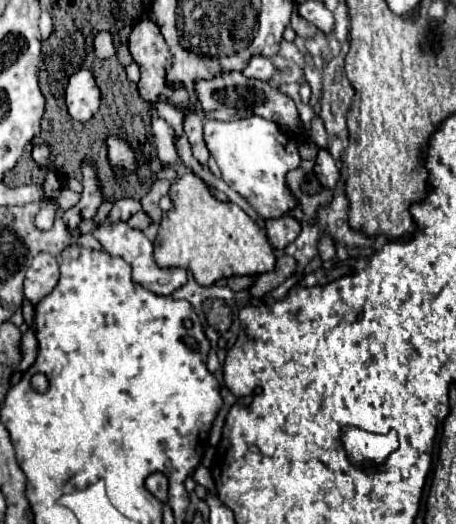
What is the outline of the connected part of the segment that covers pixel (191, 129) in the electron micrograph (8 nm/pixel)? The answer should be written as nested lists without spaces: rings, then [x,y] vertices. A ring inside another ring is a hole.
[[[190,115],[186,117],[184,121],[184,131],[186,131],[186,137],[192,145],[192,151],[194,151],[194,157],[200,161],[200,163],[208,163],[208,149],[206,149],[206,143],[204,143],[204,135],[202,135],[202,117],[200,115]]]

